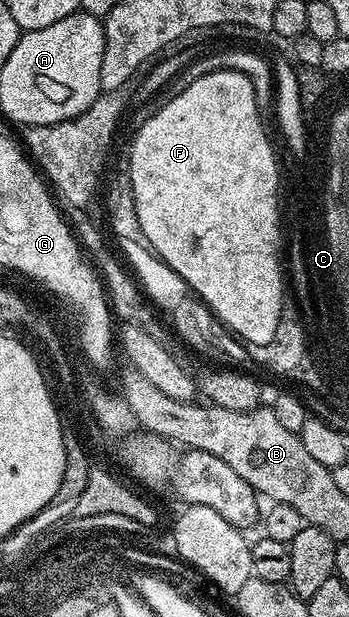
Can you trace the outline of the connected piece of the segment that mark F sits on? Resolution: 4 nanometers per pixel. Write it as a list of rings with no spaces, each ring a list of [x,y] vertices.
[[[213,71],[200,73],[194,79],[188,80],[185,91],[176,97],[166,98],[163,106],[140,127],[131,141],[131,169],[129,176],[133,187],[133,199],[137,203],[137,219],[141,219],[141,231],[144,241],[159,245],[159,253],[184,273],[195,296],[203,304],[215,312],[220,321],[229,327],[239,329],[243,337],[251,337],[254,345],[269,344],[275,337],[280,336],[275,329],[275,317],[281,317],[279,300],[276,291],[279,289],[279,265],[275,261],[275,161],[271,161],[271,149],[267,149],[267,141],[263,141],[266,132],[265,121],[255,121],[255,110],[261,106],[252,101],[251,85],[243,81],[243,77],[235,77],[235,73]]]

